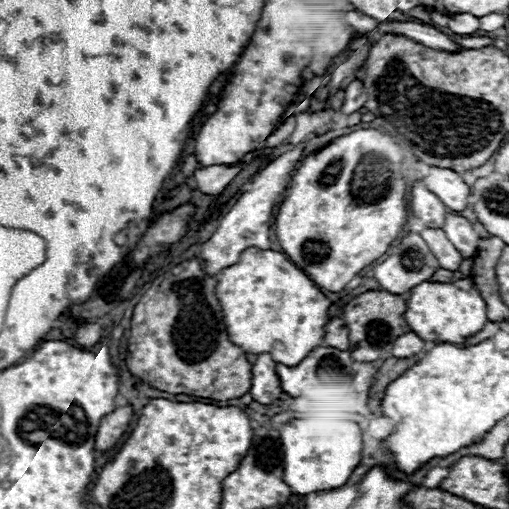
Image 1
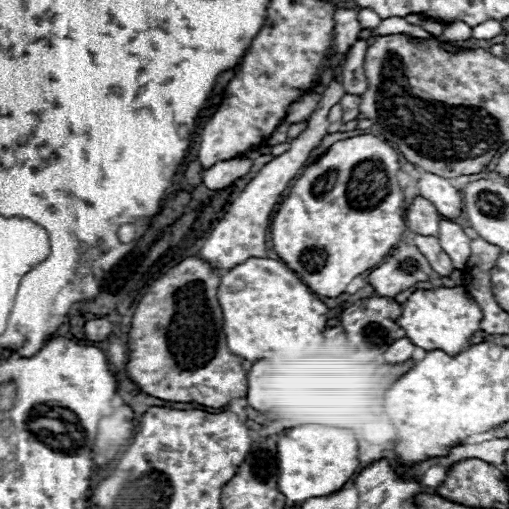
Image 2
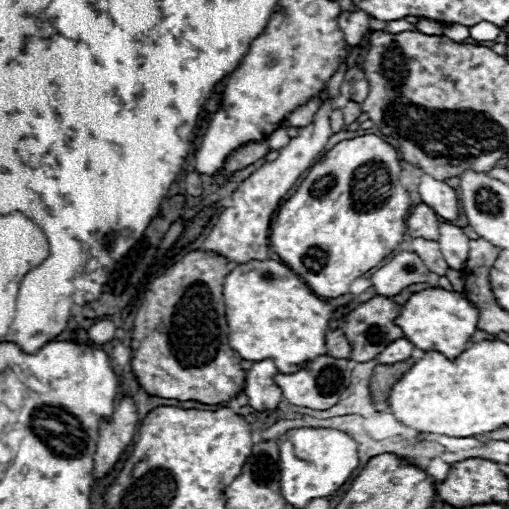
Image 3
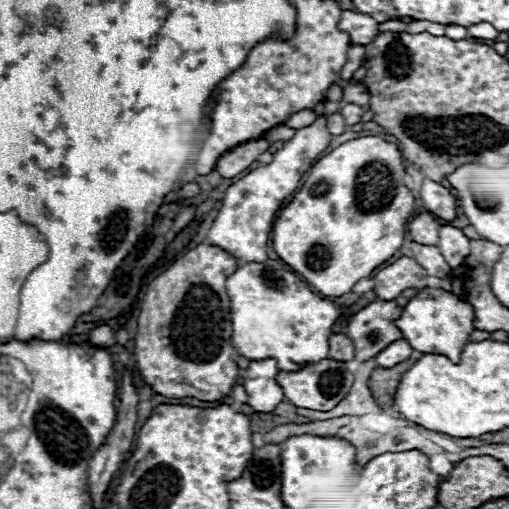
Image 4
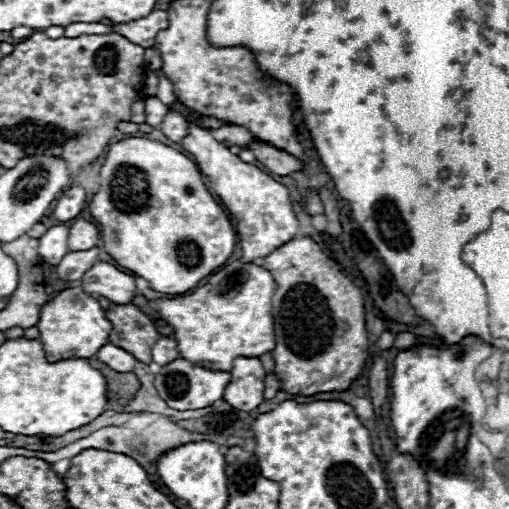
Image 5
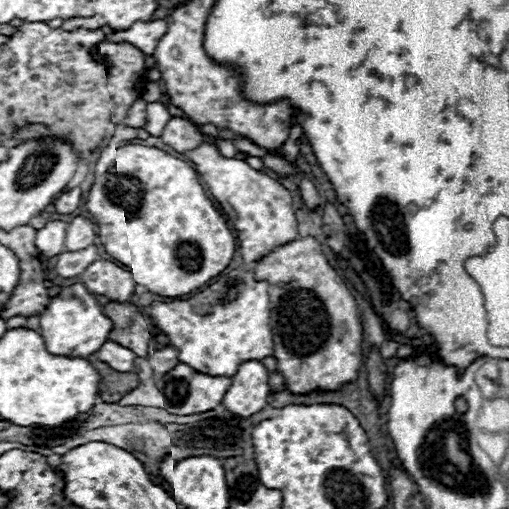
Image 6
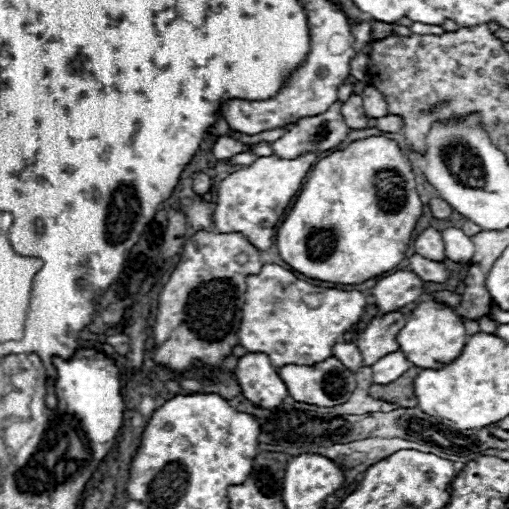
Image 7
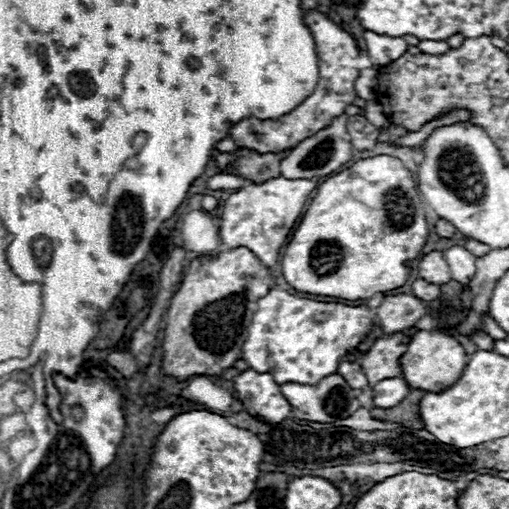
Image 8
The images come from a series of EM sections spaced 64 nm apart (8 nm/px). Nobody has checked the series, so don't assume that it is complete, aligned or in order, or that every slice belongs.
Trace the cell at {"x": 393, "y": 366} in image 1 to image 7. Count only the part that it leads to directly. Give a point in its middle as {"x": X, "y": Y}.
{"x": 401, "y": 392}

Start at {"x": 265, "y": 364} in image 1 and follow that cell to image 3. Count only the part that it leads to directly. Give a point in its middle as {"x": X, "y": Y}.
{"x": 264, "y": 396}

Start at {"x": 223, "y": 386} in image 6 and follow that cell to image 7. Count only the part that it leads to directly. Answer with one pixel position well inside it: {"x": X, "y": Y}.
{"x": 327, "y": 384}

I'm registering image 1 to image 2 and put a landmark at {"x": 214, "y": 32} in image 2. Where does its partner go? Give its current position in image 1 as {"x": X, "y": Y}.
{"x": 209, "y": 38}

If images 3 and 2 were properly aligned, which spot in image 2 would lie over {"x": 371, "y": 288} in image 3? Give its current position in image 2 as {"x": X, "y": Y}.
{"x": 371, "y": 288}

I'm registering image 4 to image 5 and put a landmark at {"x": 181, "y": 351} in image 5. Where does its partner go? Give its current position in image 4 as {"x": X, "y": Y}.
{"x": 327, "y": 351}

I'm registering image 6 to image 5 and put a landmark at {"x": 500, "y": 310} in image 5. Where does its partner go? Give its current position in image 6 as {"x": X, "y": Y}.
{"x": 501, "y": 317}

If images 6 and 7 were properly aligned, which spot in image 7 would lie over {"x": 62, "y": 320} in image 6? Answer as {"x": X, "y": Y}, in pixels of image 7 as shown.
{"x": 445, "y": 327}

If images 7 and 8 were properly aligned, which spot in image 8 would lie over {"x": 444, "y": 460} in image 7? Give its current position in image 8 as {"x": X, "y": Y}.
{"x": 445, "y": 480}

